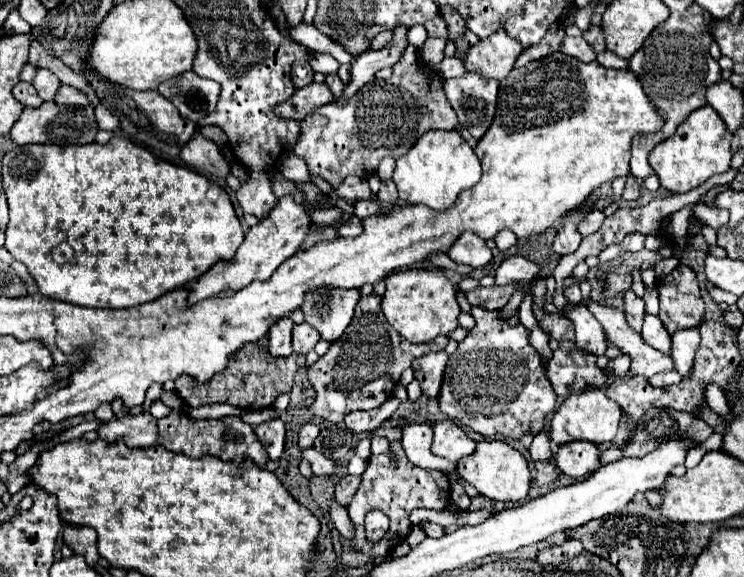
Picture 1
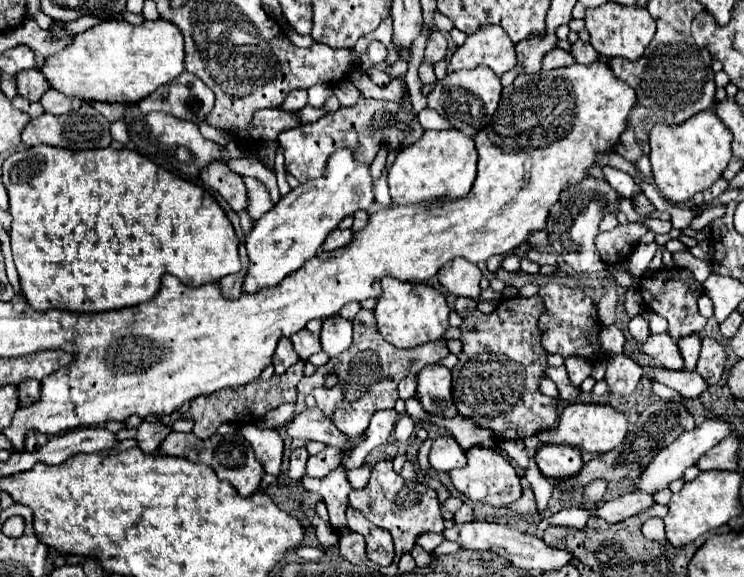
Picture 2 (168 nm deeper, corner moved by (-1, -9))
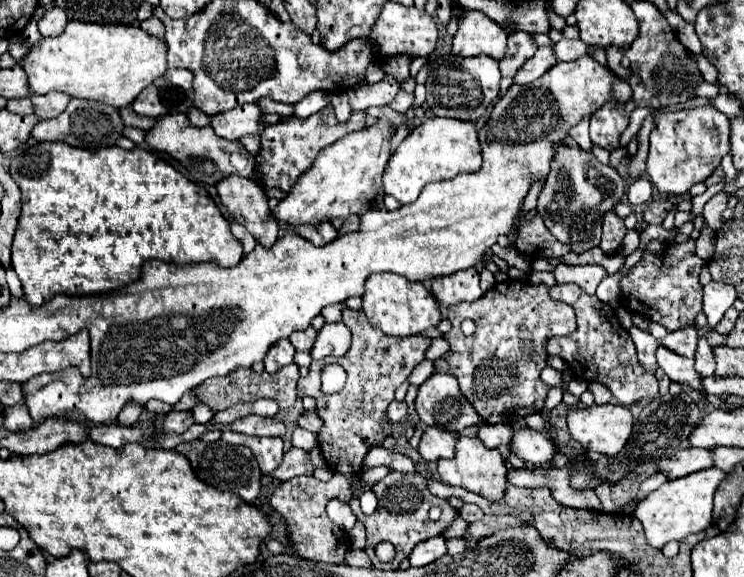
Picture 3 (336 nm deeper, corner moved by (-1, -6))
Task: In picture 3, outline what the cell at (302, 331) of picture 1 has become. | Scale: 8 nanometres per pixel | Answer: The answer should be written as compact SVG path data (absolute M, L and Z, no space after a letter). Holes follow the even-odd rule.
M307 327L305 331L297 331L289 337L289 341L293 343L293 347L297 351L309 351L315 343L315 337L317 337L317 331L313 327Z

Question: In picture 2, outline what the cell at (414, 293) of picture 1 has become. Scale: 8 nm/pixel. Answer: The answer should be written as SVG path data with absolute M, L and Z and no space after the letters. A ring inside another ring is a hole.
M395 278L381 280L383 294L375 306L375 320L381 336L397 348L413 348L427 340L441 340L449 330L449 304L445 296L423 282L399 282Z

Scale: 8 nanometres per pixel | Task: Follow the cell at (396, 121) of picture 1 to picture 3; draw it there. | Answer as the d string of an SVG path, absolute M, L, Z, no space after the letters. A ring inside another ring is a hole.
M327 105L325 109L317 111L315 115L307 117L307 119L299 119L299 117L283 117L279 123L269 125L263 129L261 133L261 151L255 155L255 169L261 175L261 183L265 185L265 189L281 189L285 193L289 193L295 185L295 181L299 181L299 177L313 165L317 153L325 147L335 143L337 139L345 137L347 133L359 131L363 129L365 123L365 113L361 111L353 111L351 119L341 125L335 119L333 107Z

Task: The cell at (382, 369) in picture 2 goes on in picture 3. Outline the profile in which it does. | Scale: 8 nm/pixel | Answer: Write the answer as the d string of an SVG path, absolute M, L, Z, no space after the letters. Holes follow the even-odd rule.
M353 309L343 311L343 323L349 327L353 335L351 347L347 355L339 359L329 357L325 361L337 363L347 371L345 387L333 395L321 393L319 373L325 365L323 361L313 361L309 367L309 375L299 379L297 393L313 395L317 399L317 415L323 421L323 429L317 435L321 455L325 457L327 467L331 471L347 477L353 497L359 497L361 481L357 477L361 475L363 459L373 447L383 445L383 441L391 435L393 425L387 419L387 407L395 399L395 389L411 375L413 367L425 359L425 351L431 345L431 339L421 335L403 337L403 339L387 337L381 329L369 325L363 311L353 311Z

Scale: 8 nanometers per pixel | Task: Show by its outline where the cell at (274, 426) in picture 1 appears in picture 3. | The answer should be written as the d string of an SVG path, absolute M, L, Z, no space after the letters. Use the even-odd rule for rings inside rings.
M225 431L225 433L221 433L221 439L229 445L249 447L251 453L255 455L263 475L277 469L277 465L283 459L283 441L279 437L247 437L247 435L241 435L241 433Z

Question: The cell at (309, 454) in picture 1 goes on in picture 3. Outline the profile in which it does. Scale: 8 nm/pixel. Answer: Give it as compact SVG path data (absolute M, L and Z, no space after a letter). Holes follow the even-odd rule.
M339 499L329 501L329 505L327 505L327 515L329 515L329 519L331 519L335 525L339 525L339 527L345 529L345 531L351 531L353 525L355 525L355 521L357 521L357 517L353 515L351 507L349 507L347 503L341 503Z

